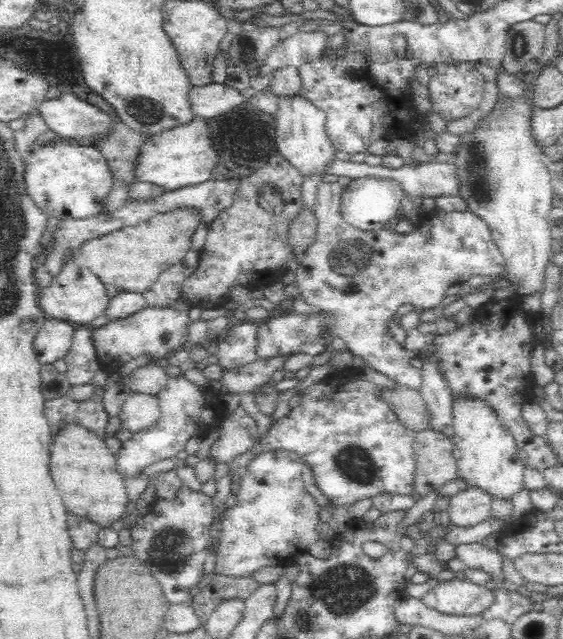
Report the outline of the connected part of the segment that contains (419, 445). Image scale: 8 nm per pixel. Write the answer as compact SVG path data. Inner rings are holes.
M429 429L415 434L414 461L416 467L412 484L413 493L424 497L431 492L438 491L446 483L458 479L453 451L454 442L439 432Z

